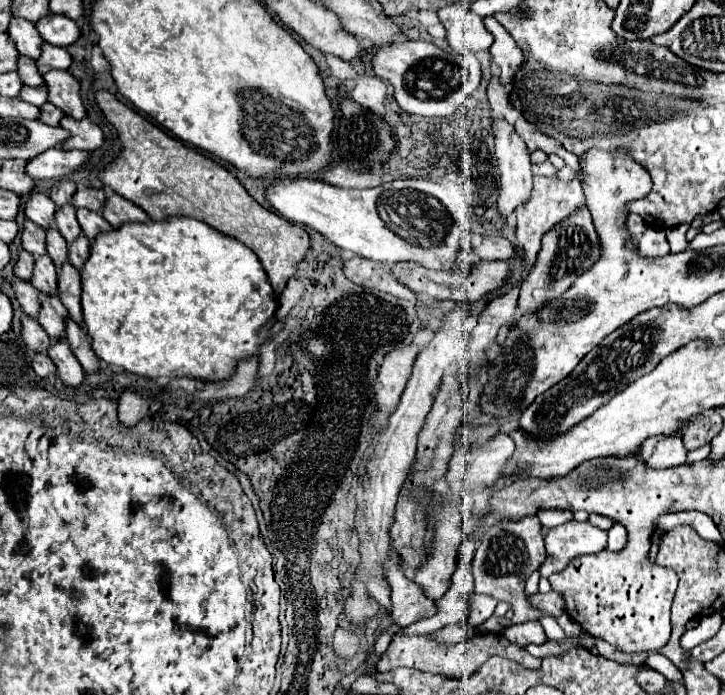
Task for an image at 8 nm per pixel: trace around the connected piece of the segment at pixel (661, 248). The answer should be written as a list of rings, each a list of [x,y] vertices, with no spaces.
[[[648,228],[642,234],[640,242],[638,242],[638,252],[642,256],[666,256],[670,252],[670,246],[668,246],[668,240],[666,240],[666,232]]]

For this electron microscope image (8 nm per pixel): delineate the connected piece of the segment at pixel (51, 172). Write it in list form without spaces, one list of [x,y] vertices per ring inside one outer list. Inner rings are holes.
[[[46,150],[44,154],[32,158],[26,166],[26,172],[38,180],[60,180],[82,166],[86,166],[90,154],[80,150]]]

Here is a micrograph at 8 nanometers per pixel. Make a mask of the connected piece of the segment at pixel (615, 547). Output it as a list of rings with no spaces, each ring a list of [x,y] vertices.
[[[614,524],[610,530],[608,530],[608,550],[610,552],[618,552],[626,546],[626,528],[622,524]]]

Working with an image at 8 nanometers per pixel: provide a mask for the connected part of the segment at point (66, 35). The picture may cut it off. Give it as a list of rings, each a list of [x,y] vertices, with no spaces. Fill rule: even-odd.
[[[48,14],[40,22],[36,22],[36,28],[48,44],[56,44],[62,48],[74,44],[82,36],[78,24],[62,14]]]

